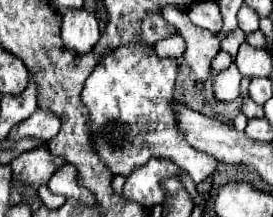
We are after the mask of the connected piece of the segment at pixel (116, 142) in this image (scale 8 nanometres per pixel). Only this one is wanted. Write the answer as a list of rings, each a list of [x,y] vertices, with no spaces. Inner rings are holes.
[[[128,43],[104,57],[88,77],[82,101],[90,109],[88,127],[94,135],[94,149],[114,175],[128,177],[150,157],[164,157],[190,173],[194,183],[210,177],[218,161],[212,155],[192,149],[176,129],[172,111],[178,61],[156,57],[154,45]]]

